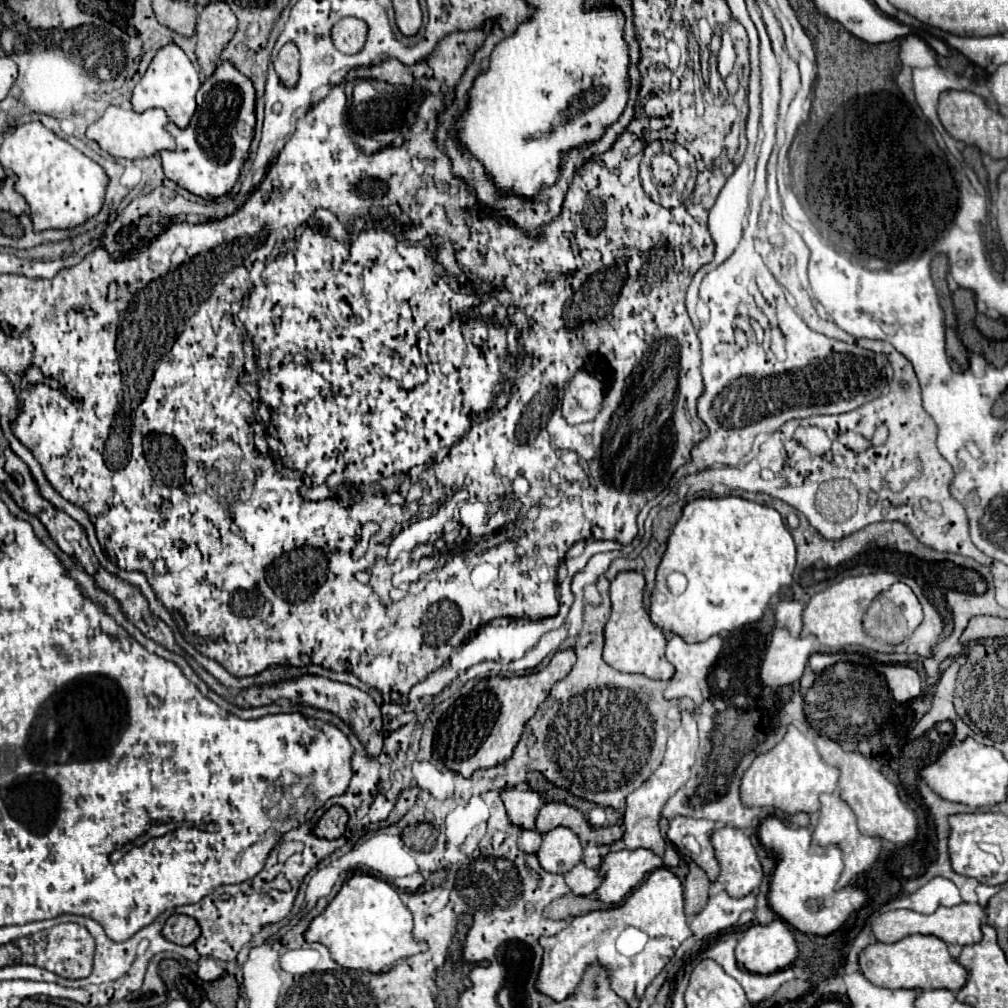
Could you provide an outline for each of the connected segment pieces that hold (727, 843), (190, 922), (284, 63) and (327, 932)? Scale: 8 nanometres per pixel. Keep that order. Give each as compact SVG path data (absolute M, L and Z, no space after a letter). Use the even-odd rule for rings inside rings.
M724 826L712 832L712 846L720 864L718 882L734 898L754 892L762 882L762 866L750 838L734 826Z
M172 914L164 928L162 928L162 936L174 944L180 946L188 946L192 944L198 936L200 936L200 926L196 924L194 918L190 916L182 916L182 914Z
M286 44L280 50L278 58L274 60L274 70L278 72L282 86L286 86L286 88L296 86L298 74L300 74L300 54L294 44Z
M368 874L348 878L328 908L312 920L304 938L306 942L324 944L340 966L368 972L380 972L402 958L426 950L426 944L414 942L410 910L402 904L394 886Z

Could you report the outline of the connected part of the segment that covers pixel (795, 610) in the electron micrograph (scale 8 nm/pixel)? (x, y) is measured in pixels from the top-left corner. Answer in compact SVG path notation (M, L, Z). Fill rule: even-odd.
M782 600L774 608L774 616L776 616L776 622L790 632L790 636L798 636L802 630L802 610L804 610L804 602Z

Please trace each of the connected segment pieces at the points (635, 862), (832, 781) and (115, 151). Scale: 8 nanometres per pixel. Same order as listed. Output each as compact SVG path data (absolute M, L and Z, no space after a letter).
M672 844L666 846L664 858L654 856L654 854L652 854L650 850L646 850L646 848L636 848L636 850L626 850L626 848L624 848L624 850L618 850L618 852L608 852L608 854L602 858L602 864L600 864L600 868L598 868L598 874L600 874L602 882L600 882L600 886L596 888L596 896L598 896L598 900L600 900L602 904L606 904L606 906L616 906L616 904L620 904L620 902L624 900L624 896L626 896L634 886L638 886L638 884L646 878L646 874L650 874L650 872L654 872L654 870L658 870L658 868L662 868L662 866L674 868L674 866L678 866L678 862L680 862L680 858L678 858L678 852L674 850Z
M788 726L788 732L782 742L772 750L754 758L752 766L744 772L740 782L740 798L746 808L754 806L772 806L786 814L798 812L818 812L820 794L830 794L838 786L838 768L822 762L816 744L806 738L798 728Z
M110 106L100 120L96 120L86 136L94 142L98 142L98 146L108 154L108 156L114 156L114 158L148 158L148 156L154 156L158 154L160 150L174 150L176 144L174 144L174 138L166 132L166 126L168 124L168 116L164 110L160 108L152 108L152 110L146 110L142 114L134 112L134 110L124 110L120 106Z

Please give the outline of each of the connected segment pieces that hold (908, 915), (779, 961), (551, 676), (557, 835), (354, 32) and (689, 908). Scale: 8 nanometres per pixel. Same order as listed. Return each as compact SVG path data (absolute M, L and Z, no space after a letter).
M966 902L956 904L952 908L940 906L934 914L920 914L914 910L892 910L892 912L884 912L878 918L874 918L872 934L878 942L886 942L886 944L898 942L910 934L924 934L924 936L936 936L936 938L944 940L946 944L970 946L970 944L978 944L978 940L982 940L980 920L984 916L986 916L986 912L980 904L966 904Z
M780 918L762 926L752 924L736 946L736 960L750 972L770 974L786 968L798 954L788 924Z
M566 648L558 650L546 668L528 676L492 676L488 680L480 680L466 696L458 698L450 706L446 718L440 718L434 740L434 758L464 778L468 778L478 768L492 768L508 760L522 736L524 724L534 716L538 704L546 700L552 684L570 672L574 660L574 648Z
M554 828L544 834L542 846L536 852L542 870L550 874L566 874L582 860L582 844L570 828Z
M342 18L332 28L332 40L340 52L354 54L366 42L366 24L362 24L358 18Z
M690 862L690 872L684 880L684 908L686 908L686 916L694 916L698 914L708 900L708 878L702 872L702 868L698 868L694 862Z

